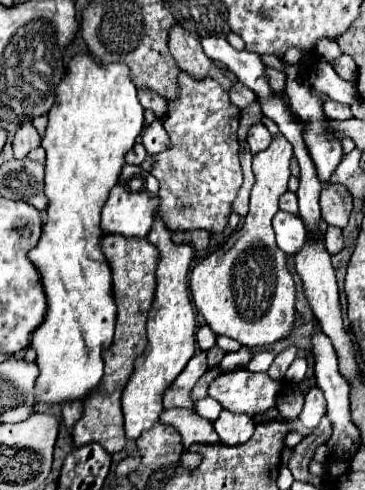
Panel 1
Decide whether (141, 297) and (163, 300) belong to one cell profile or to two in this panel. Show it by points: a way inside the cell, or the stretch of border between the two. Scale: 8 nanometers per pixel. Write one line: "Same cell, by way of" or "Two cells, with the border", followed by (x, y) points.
Two cells, with the border (147, 338), (146, 323), (148, 313), (154, 302), (154, 293), (156, 292), (156, 267), (158, 266), (158, 260)

